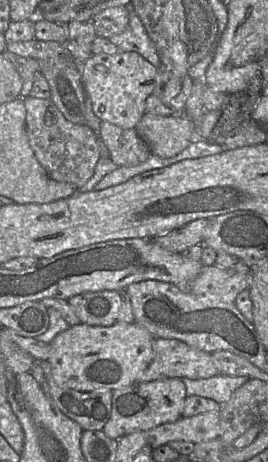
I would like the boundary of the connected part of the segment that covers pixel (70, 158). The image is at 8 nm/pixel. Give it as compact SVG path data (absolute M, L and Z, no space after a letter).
M27 96L24 104L28 141L41 166L52 179L81 188L92 177L101 158L94 131L87 125L68 121L51 99Z

